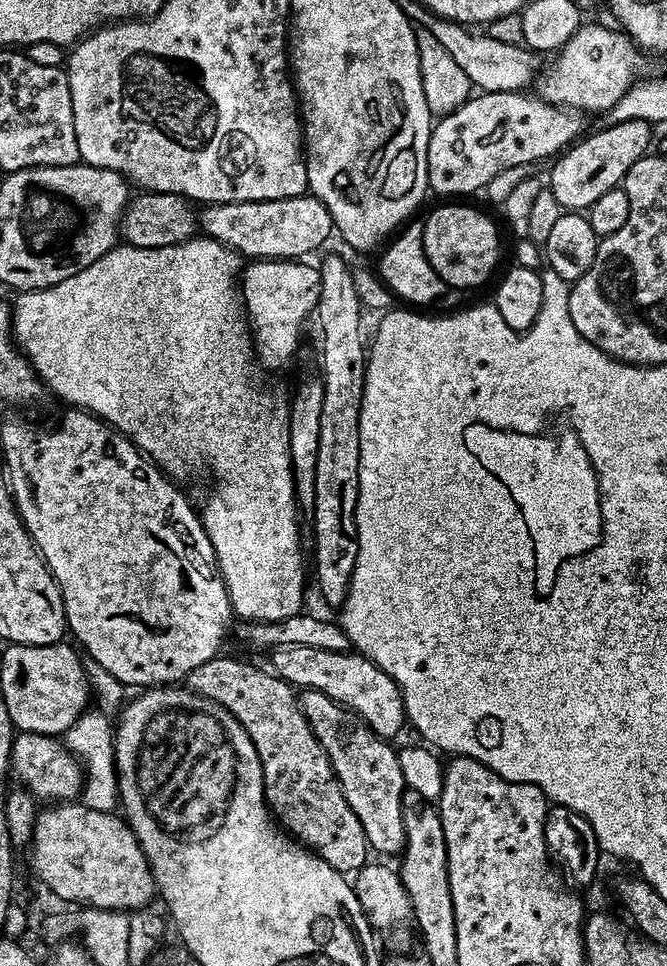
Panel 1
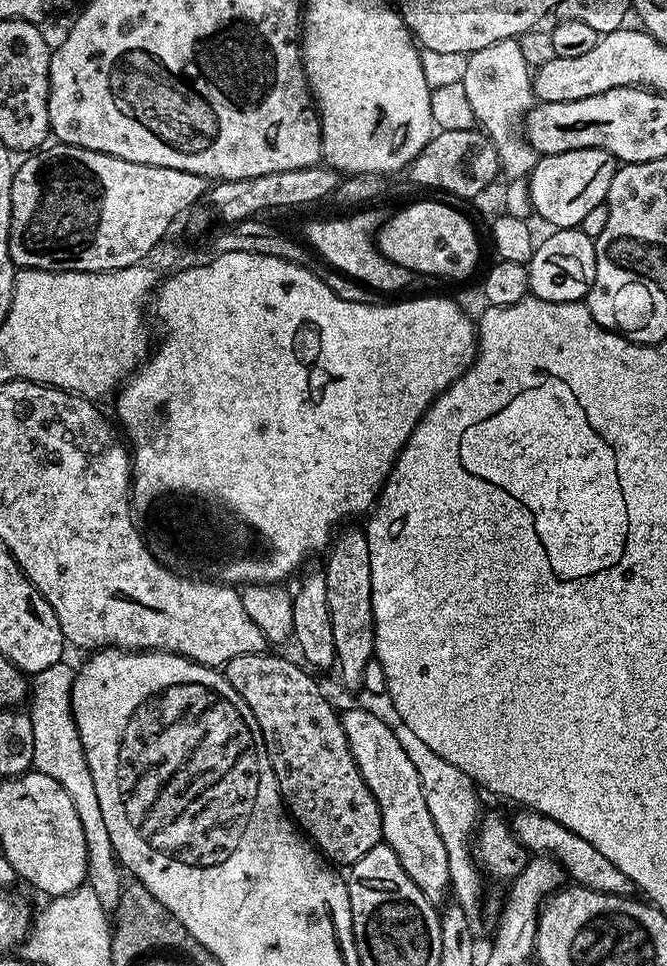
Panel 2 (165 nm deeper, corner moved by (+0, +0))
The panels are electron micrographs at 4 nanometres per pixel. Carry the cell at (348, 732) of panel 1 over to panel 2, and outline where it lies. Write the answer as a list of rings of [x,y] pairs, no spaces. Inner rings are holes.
[[[368,708],[343,709],[340,721],[350,746],[350,754],[354,754],[354,762],[380,807],[383,843],[388,844],[394,854],[398,854],[402,870],[406,870],[414,886],[426,894],[428,901],[437,906],[443,905],[450,896],[446,846],[427,809],[418,772],[395,738],[393,725],[387,724],[378,713]]]

